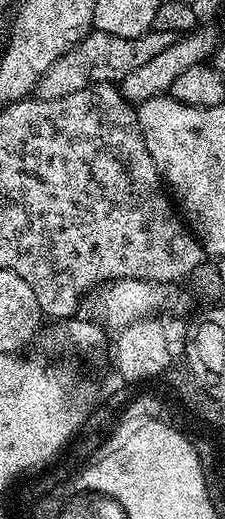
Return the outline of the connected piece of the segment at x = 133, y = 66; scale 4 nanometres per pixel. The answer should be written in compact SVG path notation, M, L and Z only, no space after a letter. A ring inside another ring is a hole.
M96 30L90 31L74 48L68 48L39 78L35 87L38 100L58 100L67 98L67 94L75 94L75 90L92 88L95 84L116 85L133 70L139 69L151 58L177 41L176 32L158 32L150 30L135 38L119 38L115 34L107 34Z

